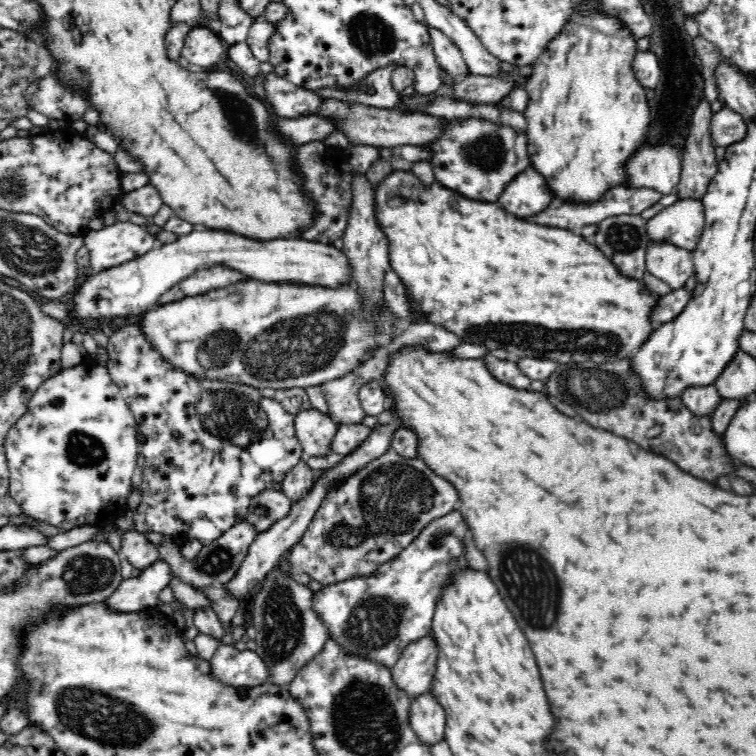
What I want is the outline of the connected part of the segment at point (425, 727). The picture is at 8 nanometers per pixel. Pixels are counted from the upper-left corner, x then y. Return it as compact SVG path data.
M432 691L412 698L409 711L410 727L418 736L418 740L433 745L444 739L446 711Z

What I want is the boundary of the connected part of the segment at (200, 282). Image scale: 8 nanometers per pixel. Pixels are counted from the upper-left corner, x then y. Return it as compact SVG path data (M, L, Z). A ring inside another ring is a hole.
M218 265L197 270L189 277L183 278L182 282L179 282L179 286L186 294L186 297L194 297L200 294L207 294L210 290L225 288L244 279L246 277L242 273Z

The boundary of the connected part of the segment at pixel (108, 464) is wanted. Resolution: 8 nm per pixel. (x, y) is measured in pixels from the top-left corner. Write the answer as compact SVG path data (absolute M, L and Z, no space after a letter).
M89 362L61 369L34 391L28 410L5 438L5 455L10 471L9 495L26 516L62 530L106 520L112 522L112 516L118 516L128 508L130 479L136 468L140 443L138 438L137 419L107 368Z

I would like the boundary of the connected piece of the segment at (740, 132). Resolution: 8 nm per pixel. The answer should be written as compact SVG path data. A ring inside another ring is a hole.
M723 107L712 116L712 143L714 146L730 146L746 136L746 121L738 112Z

